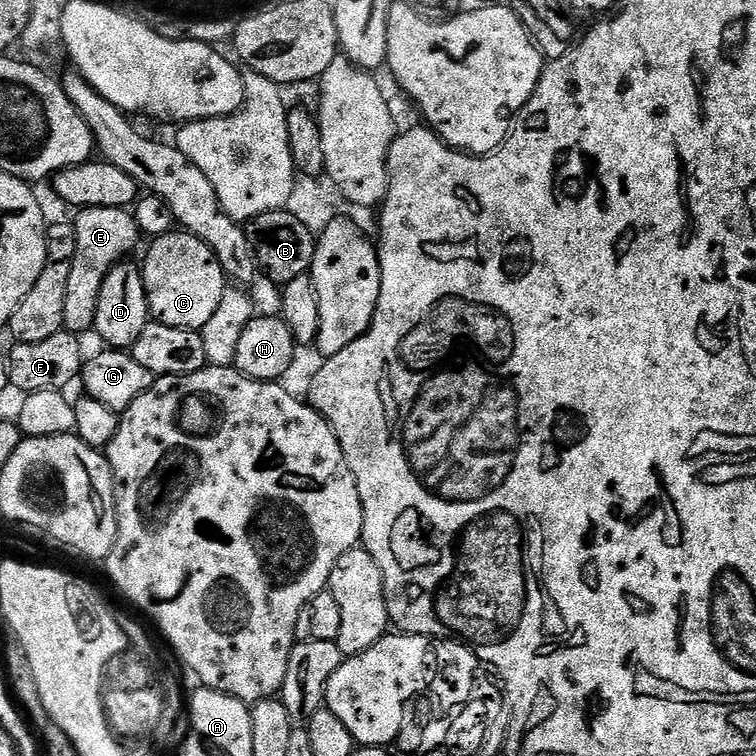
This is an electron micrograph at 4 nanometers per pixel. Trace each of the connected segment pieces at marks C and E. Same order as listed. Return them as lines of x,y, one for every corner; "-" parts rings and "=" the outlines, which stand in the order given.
173,230
165,236
155,237
149,244
152,245
148,248
148,257
142,263
149,313
166,326
193,330
204,328
214,315
214,310
218,310
218,302
222,302
222,294
226,291
226,277
214,250
210,250
206,242
183,230
=
81,208
75,213
76,253
70,266
70,283
66,285
66,311
62,314
67,331
84,334
96,322
98,294
102,282
116,264
121,263
142,240
135,215
123,208

